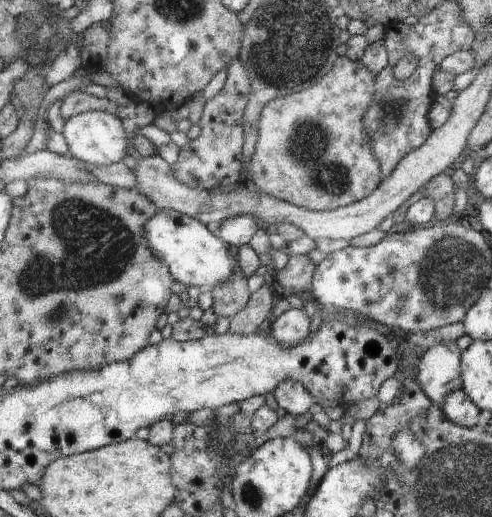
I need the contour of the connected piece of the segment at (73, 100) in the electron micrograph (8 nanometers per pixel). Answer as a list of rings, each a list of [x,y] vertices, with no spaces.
[[[73,91],[67,94],[60,106],[61,116],[66,121],[88,111],[102,111],[117,116],[118,109],[107,97],[99,98],[86,91]]]

